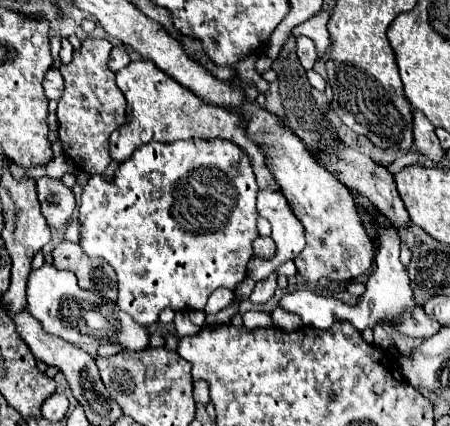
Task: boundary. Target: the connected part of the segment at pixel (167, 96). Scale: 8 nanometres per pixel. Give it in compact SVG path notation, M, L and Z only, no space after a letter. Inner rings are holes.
M150 60L130 62L126 68L118 70L116 84L128 102L130 118L124 126L120 126L110 136L112 160L124 162L126 158L132 156L132 152L138 146L148 144L152 140L176 142L176 140L190 140L190 138L200 138L200 140L222 138L222 140L238 144L238 148L242 148L252 158L252 170L254 170L260 190L280 190L280 186L274 182L274 176L270 174L270 168L266 166L262 148L246 134L248 118L244 118L244 114L234 114L232 110L228 110L224 106L214 106L214 104L202 102L194 92L190 92L188 88L178 84L174 78L170 78L166 72L162 72L158 66L154 66L154 62L150 62Z

